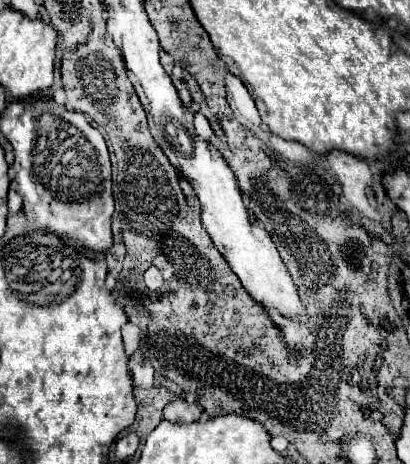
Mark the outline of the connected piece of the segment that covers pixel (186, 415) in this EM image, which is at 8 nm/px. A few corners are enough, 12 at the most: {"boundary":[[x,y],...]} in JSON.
{"boundary":[[177,399],[163,409],[163,419],[193,423],[203,413],[201,405]]}

